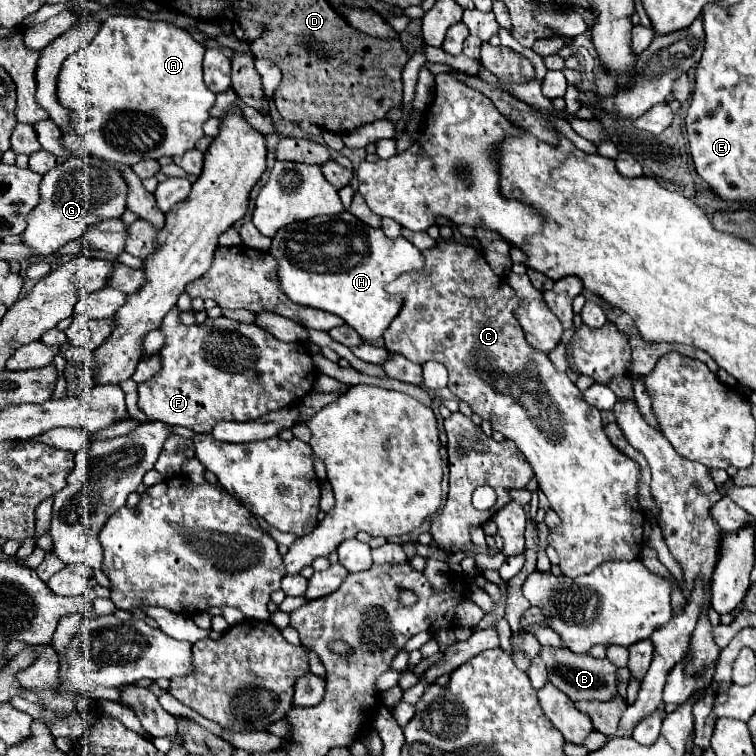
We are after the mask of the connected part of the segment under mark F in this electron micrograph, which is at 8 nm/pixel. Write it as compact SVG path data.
M171 310L163 320L161 330L167 334L167 342L159 352L163 368L151 380L139 384L137 404L151 420L185 426L193 432L211 432L213 426L221 420L257 420L271 410L287 408L297 398L303 398L311 390L317 376L317 368L307 350L297 344L277 340L273 334L259 328L257 324L243 324L221 316L217 320L205 320L203 324L185 326L179 322L179 314Z

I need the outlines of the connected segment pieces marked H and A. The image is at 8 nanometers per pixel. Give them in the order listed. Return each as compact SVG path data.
M341 212L335 216L317 216L307 222L289 224L277 232L269 252L279 262L281 288L293 302L299 302L303 306L315 306L343 318L351 328L359 332L363 340L381 338L385 328L403 306L401 296L387 296L385 284L393 282L405 272L415 272L423 268L423 254L409 240L405 240L403 236L391 240L381 230L359 222L349 212Z
M109 16L103 22L95 40L65 60L65 64L57 76L57 100L59 100L59 104L69 108L69 112L71 112L69 124L71 124L73 132L83 138L87 150L97 158L103 158L107 162L133 166L133 164L147 160L147 158L159 160L161 156L181 156L187 150L191 150L195 146L195 142L203 136L203 124L209 118L209 108L215 104L215 94L203 82L203 72L201 72L203 54L205 54L205 48L199 42L195 42L185 30L181 30L169 22L153 22L153 20L145 20L141 16Z

